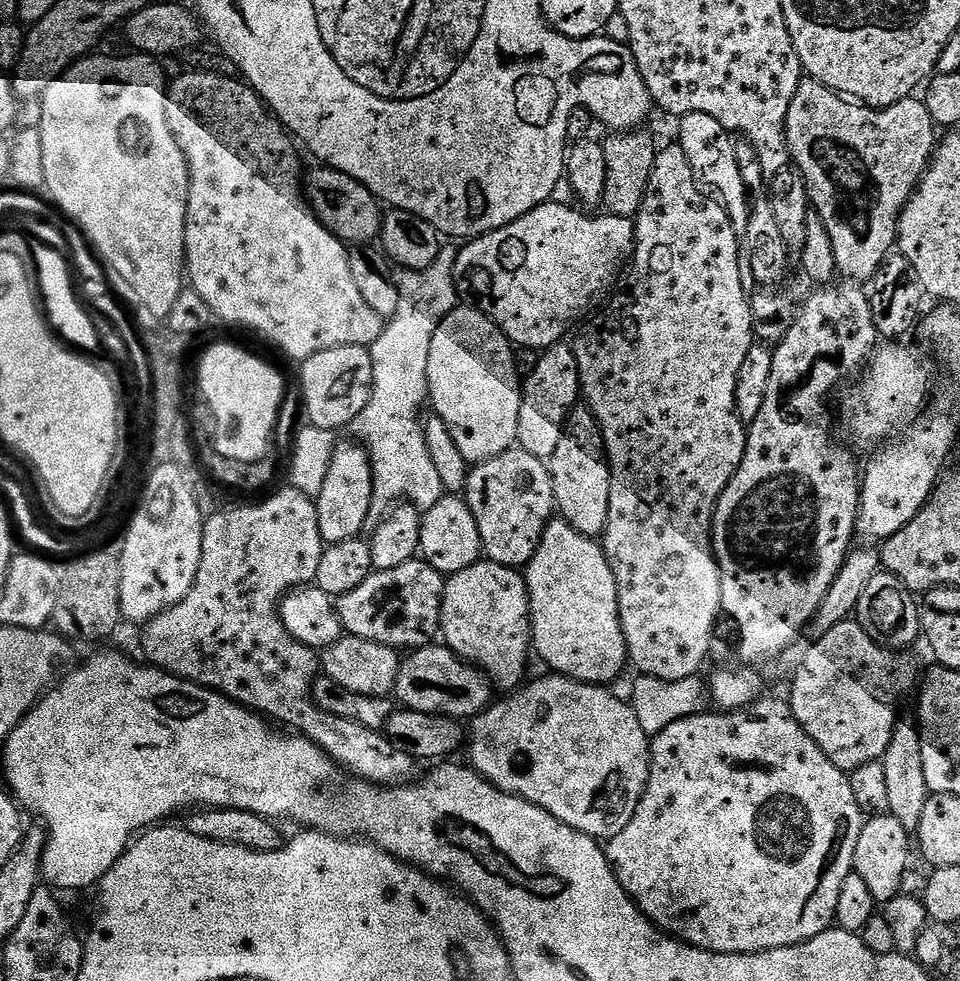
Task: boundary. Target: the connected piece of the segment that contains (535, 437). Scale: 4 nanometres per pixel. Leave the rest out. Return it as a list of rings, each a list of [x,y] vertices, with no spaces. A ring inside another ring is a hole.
[[[559,342],[543,349],[539,356],[540,361],[533,366],[528,381],[525,379],[522,384],[516,439],[526,454],[534,454],[534,458],[548,462],[558,450],[564,423],[568,421],[572,409],[577,407],[582,389],[576,349],[571,343]]]

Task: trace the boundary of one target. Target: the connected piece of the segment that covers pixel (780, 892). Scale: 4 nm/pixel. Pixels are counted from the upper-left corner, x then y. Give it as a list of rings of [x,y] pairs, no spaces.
[[[757,699],[755,703],[739,711],[721,711],[718,716],[709,714],[684,717],[666,726],[650,740],[650,767],[648,785],[634,810],[634,818],[614,839],[607,841],[606,855],[612,873],[626,890],[633,904],[665,933],[677,940],[702,948],[706,952],[725,952],[731,956],[769,952],[775,948],[789,948],[804,944],[818,934],[829,931],[836,918],[838,896],[846,878],[854,872],[854,850],[858,846],[858,834],[862,834],[865,813],[860,813],[856,792],[849,777],[822,754],[822,750],[809,738],[806,730],[796,720],[791,703],[784,700]]]

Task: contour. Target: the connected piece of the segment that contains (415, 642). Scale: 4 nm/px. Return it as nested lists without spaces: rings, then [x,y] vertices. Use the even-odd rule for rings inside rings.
[[[413,558],[394,569],[373,571],[354,590],[336,600],[340,625],[347,635],[375,640],[387,648],[415,650],[431,645],[440,632],[440,607],[444,601],[445,577],[423,559]],[[372,620],[372,624],[368,624]]]

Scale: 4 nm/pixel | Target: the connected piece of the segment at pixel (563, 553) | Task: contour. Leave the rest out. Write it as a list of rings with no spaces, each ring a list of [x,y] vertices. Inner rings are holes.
[[[563,518],[548,521],[539,546],[526,566],[528,610],[532,621],[531,647],[549,664],[553,673],[584,684],[611,685],[611,680],[629,663],[628,647],[620,625],[618,586],[603,547],[593,537],[583,536]]]

